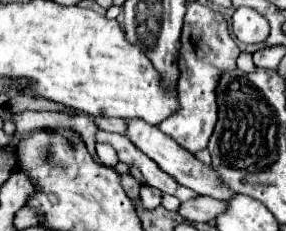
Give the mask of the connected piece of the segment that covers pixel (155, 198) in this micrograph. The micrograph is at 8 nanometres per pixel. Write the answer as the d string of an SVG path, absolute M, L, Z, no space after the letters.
M149 185L141 187L141 201L143 201L143 205L145 205L147 209L153 209L153 207L157 207L157 205L161 203L161 197L163 197L163 193L161 193L159 189L155 189L155 187L149 187Z

